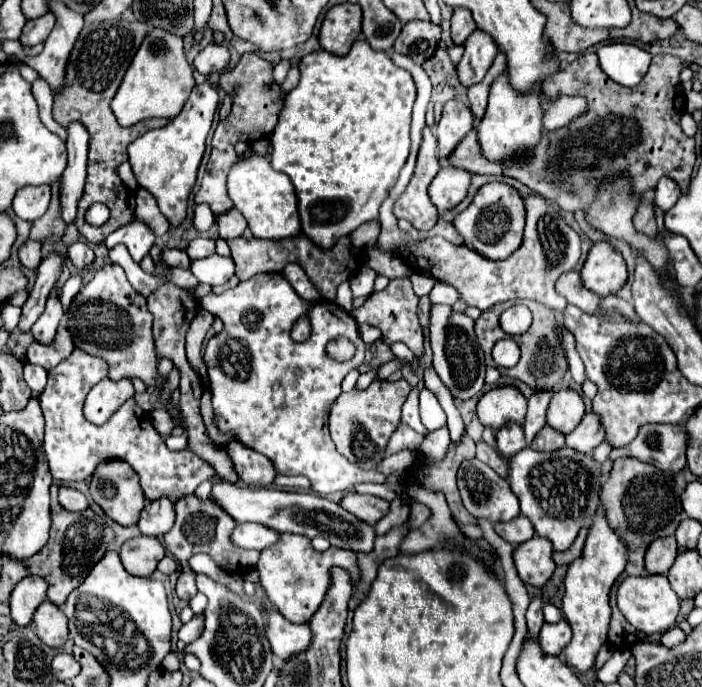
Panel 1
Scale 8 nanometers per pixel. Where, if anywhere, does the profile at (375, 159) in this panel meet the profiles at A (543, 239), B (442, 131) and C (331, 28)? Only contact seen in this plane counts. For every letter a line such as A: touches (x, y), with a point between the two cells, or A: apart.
A: touches (388, 195)
B: apart
C: touches (346, 53)

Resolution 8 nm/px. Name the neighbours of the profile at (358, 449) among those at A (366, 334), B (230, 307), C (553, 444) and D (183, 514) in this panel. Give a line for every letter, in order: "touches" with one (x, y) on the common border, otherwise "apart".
A: apart
B: touches (334, 443)
C: apart
D: apart

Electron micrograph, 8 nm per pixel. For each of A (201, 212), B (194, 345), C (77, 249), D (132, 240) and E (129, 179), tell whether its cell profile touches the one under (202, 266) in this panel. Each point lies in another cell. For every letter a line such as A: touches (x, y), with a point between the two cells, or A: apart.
A: apart
B: apart
C: apart
D: apart
E: apart

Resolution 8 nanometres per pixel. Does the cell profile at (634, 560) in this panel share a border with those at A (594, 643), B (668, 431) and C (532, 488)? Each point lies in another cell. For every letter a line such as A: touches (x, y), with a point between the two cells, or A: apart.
A: touches (620, 540)
B: touches (644, 462)
C: touches (599, 496)

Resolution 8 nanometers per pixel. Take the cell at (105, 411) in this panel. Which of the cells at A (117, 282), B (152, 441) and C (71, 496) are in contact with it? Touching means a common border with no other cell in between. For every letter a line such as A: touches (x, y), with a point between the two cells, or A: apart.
A: touches (118, 379)
B: touches (111, 416)
C: apart

